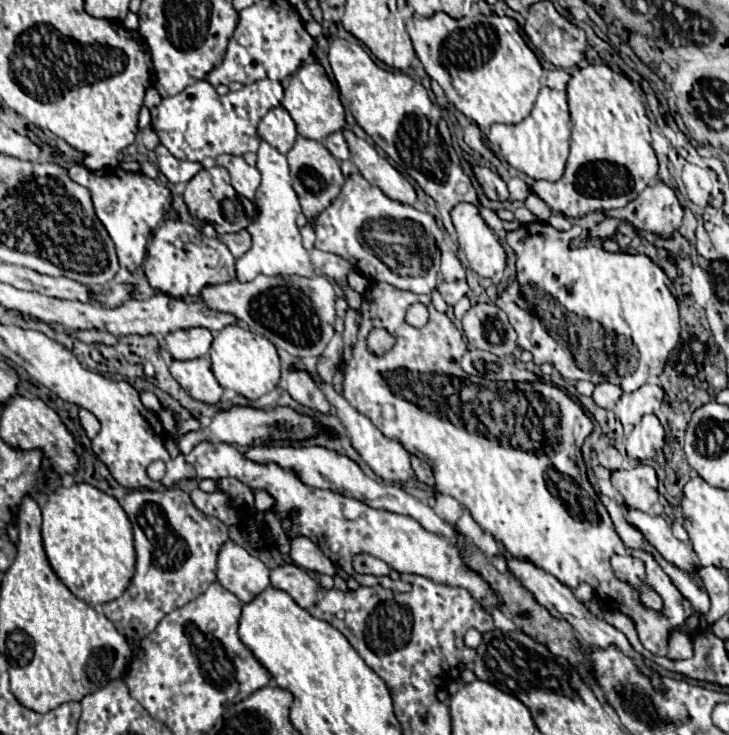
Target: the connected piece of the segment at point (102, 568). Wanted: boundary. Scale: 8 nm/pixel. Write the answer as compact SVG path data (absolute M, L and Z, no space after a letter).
M91 484L55 488L41 508L41 535L49 564L63 584L91 606L119 598L135 574L132 524L121 504Z

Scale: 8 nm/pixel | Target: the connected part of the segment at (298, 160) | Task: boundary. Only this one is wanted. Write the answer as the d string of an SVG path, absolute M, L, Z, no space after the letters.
M303 136L295 138L293 148L287 152L287 162L289 162L291 180L293 180L293 190L299 196L303 214L309 220L313 220L323 208L327 208L327 204L331 204L331 200L339 194L339 188L343 186L345 176L339 170L339 162L331 156L331 152L327 152L327 148L323 148L321 142L307 140Z

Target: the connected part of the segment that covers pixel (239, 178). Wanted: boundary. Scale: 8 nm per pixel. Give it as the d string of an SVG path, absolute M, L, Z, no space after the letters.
M221 154L219 160L217 160L221 166L227 168L227 172L231 174L233 178L233 188L243 194L245 198L253 200L255 196L255 190L259 188L259 182L261 182L261 176L259 176L259 170L249 166L241 156L231 156L231 154Z

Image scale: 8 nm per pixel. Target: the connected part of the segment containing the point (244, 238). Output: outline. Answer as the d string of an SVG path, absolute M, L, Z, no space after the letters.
M247 230L243 232L235 232L235 234L223 234L217 236L223 244L227 244L227 248L231 250L231 254L235 258L241 258L249 248L251 248L251 234Z

